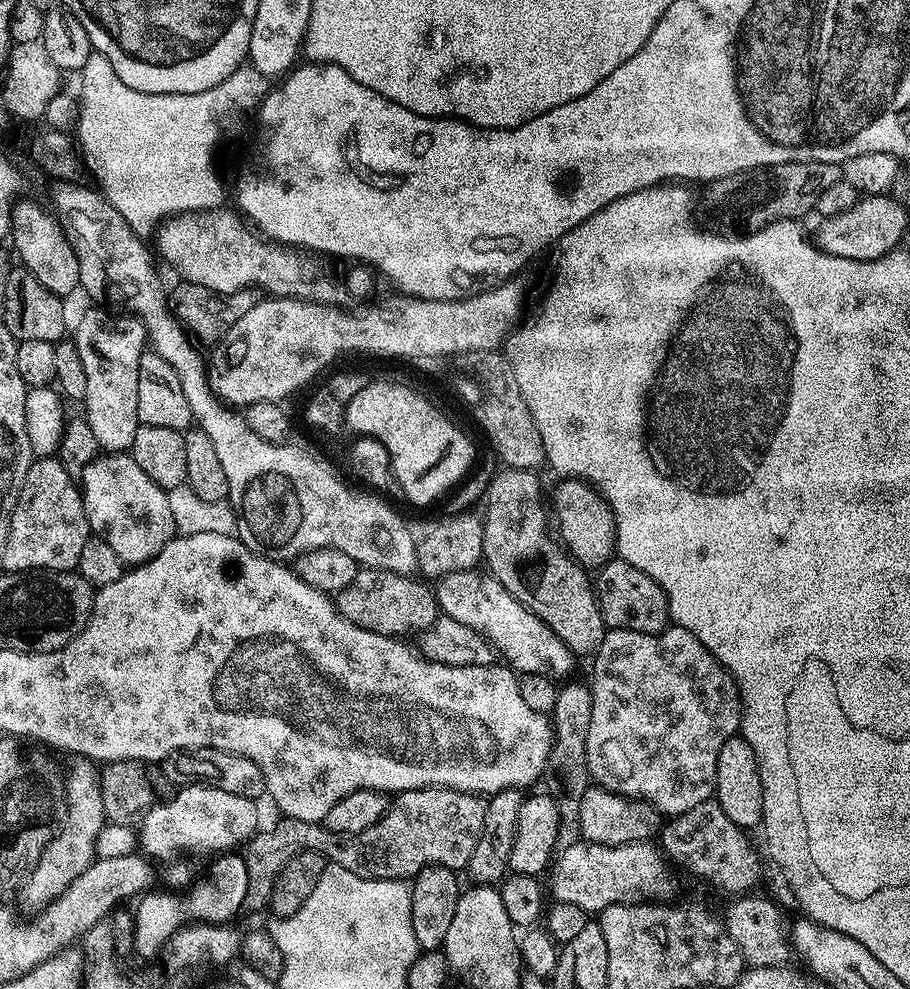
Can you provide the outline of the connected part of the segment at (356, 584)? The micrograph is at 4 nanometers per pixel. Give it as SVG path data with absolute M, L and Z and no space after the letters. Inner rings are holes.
M361 567L354 582L350 582L341 592L335 593L337 613L342 618L354 622L354 626L362 626L383 636L404 638L407 637L408 631L418 634L436 620L438 605L435 591L423 579L411 580L412 578L403 572Z

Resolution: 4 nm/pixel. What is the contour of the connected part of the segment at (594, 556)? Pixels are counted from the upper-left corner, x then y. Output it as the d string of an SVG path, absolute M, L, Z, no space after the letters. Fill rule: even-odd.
M564 478L559 482L561 484L557 486L556 493L550 496L555 527L557 524L564 531L563 543L577 564L588 570L599 570L613 559L616 552L616 515L612 513L607 500L589 481Z

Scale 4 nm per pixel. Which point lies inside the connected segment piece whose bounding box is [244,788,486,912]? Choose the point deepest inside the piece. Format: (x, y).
(424, 826)

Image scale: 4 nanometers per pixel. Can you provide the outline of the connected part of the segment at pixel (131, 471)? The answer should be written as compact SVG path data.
M101 454L96 457L90 466L78 477L78 487L84 497L84 509L88 519L88 527L91 535L102 538L106 546L114 549L114 554L125 566L145 564L150 558L154 558L177 535L174 526L174 514L170 514L170 502L165 489L159 488L146 473L142 466L134 462L131 454Z

